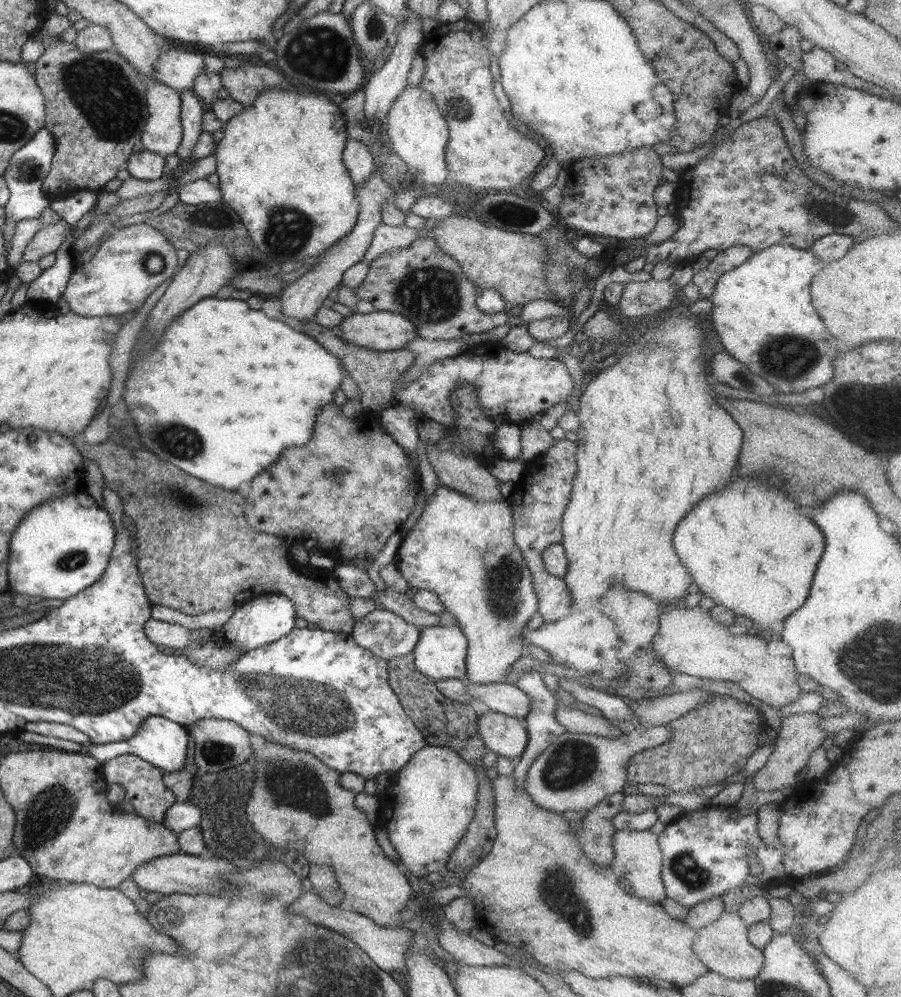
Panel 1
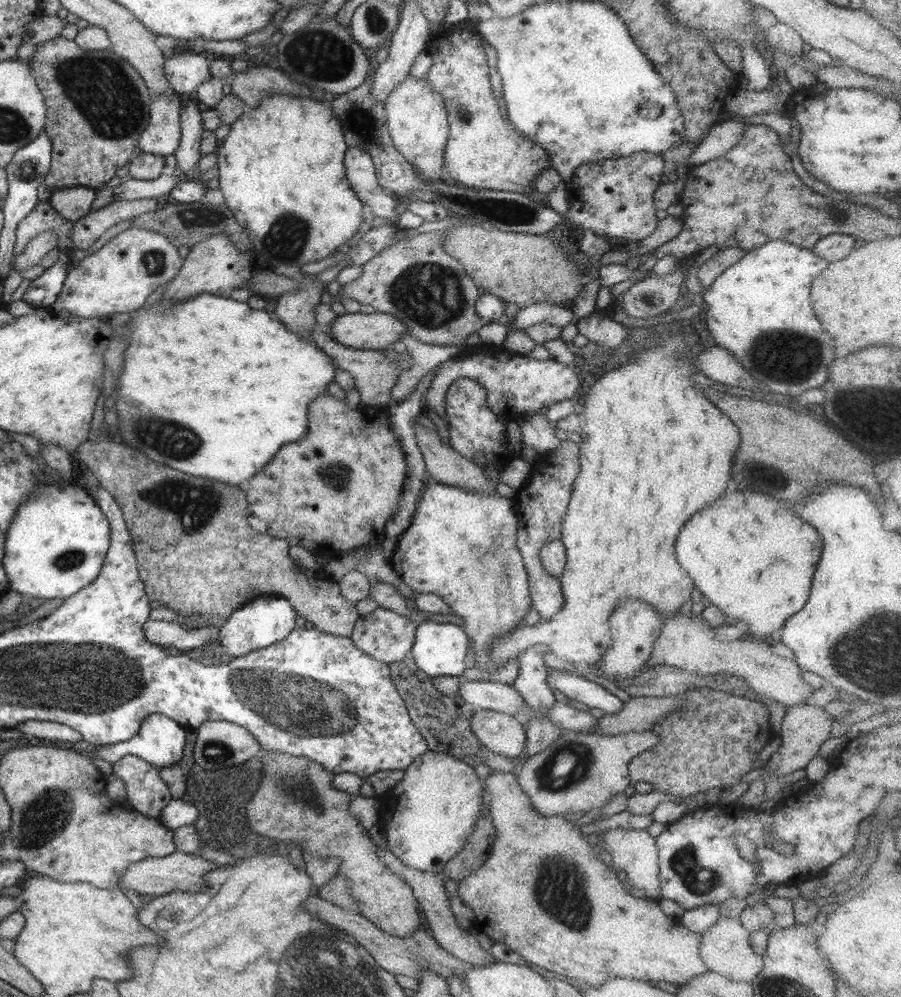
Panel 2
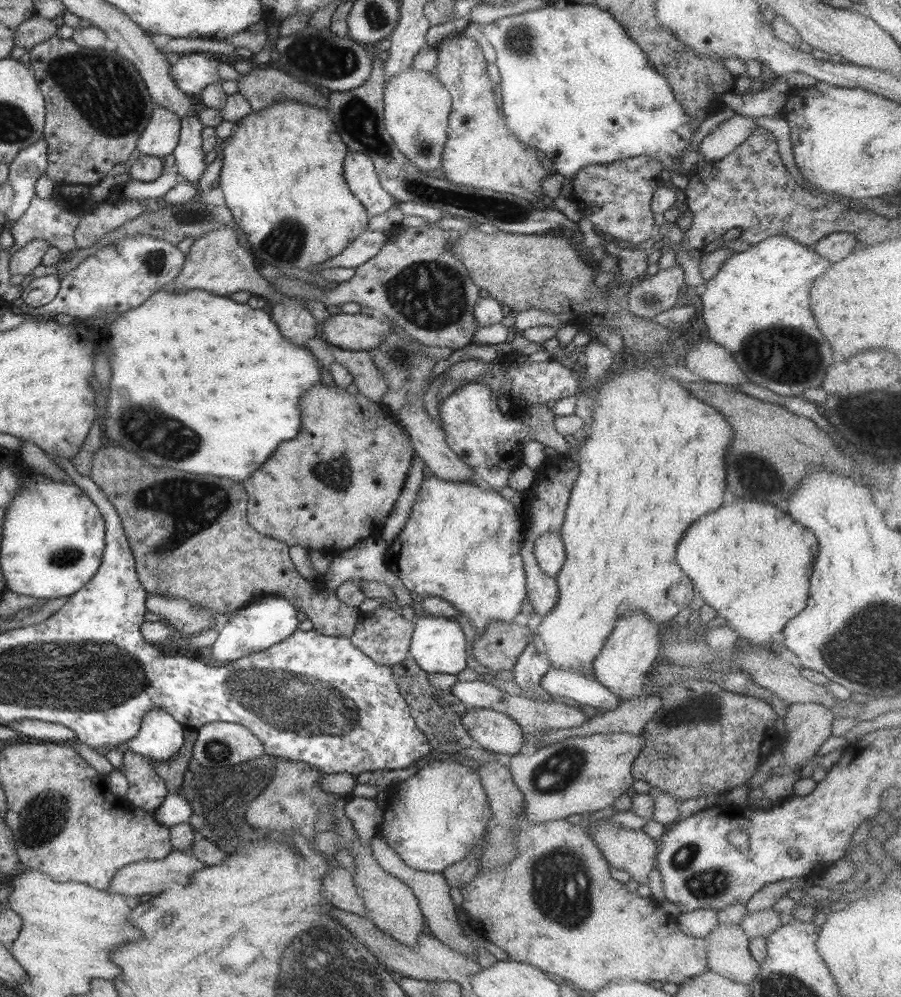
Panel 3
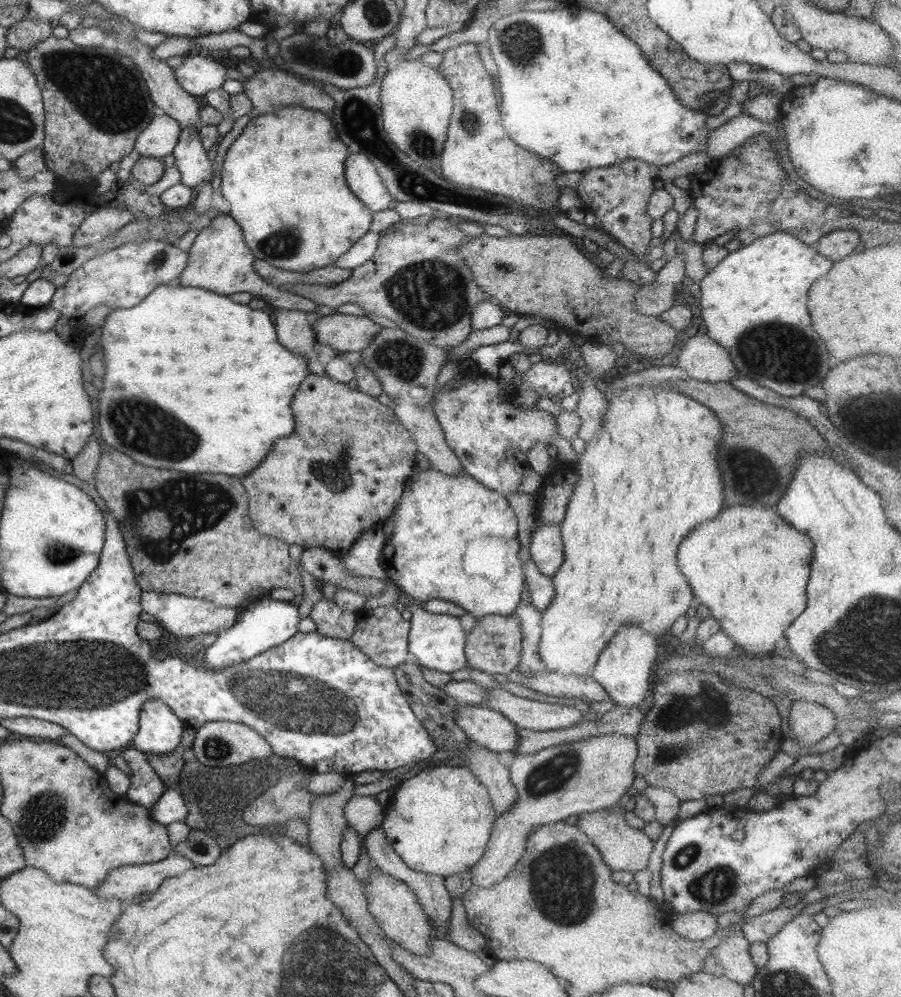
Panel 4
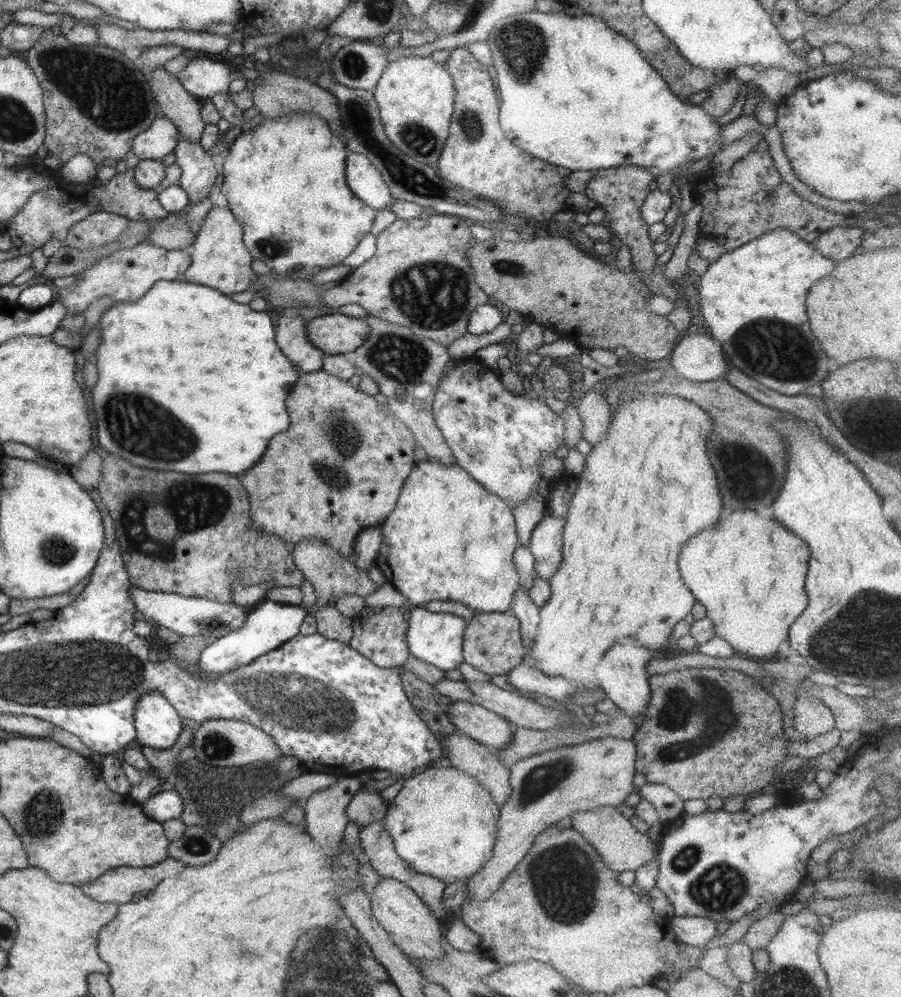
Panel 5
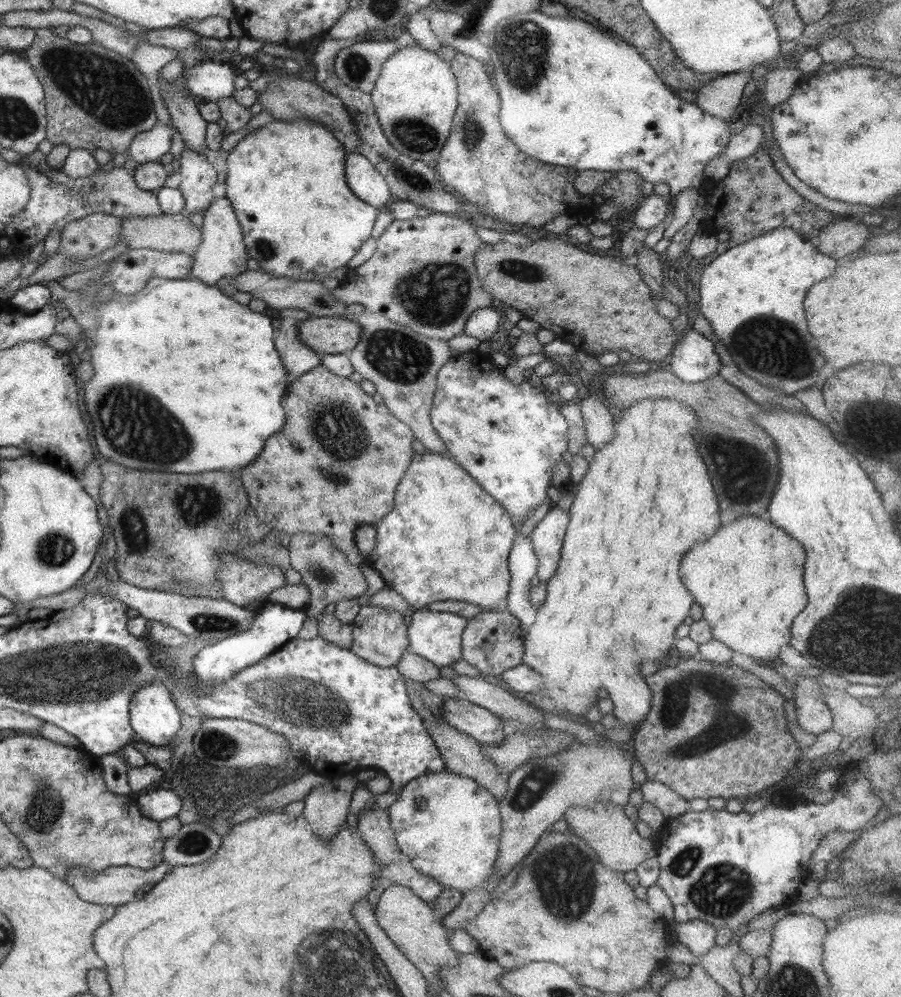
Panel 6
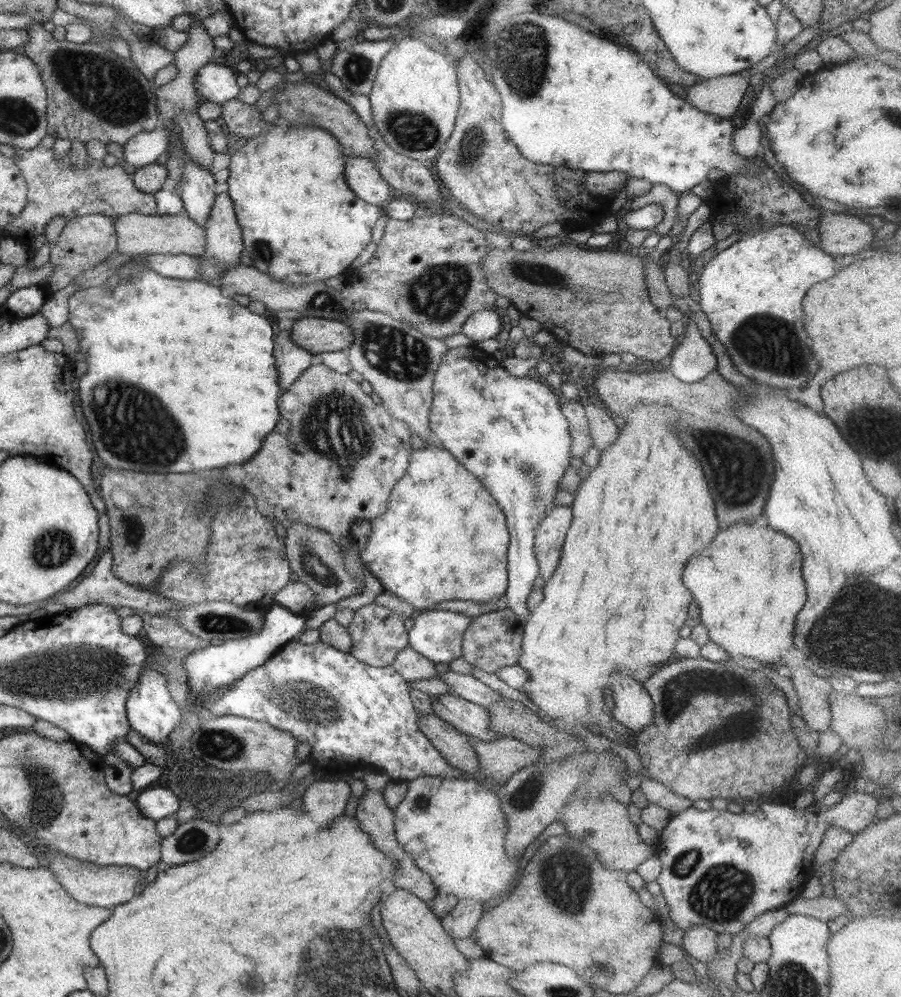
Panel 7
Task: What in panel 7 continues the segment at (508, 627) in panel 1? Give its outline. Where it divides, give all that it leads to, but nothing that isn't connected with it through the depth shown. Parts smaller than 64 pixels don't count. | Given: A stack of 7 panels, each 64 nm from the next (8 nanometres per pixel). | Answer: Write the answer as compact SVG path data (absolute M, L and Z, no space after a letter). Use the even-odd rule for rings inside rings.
M426 445L422 450L413 449L408 456L408 465L403 476L393 485L385 510L369 521L370 531L366 543L359 549L359 558L367 572L378 581L383 591L410 604L415 610L433 609L436 604L449 600L473 601L487 603L488 600L501 598L507 590L506 550L509 533L506 520L497 501L485 490L485 487L462 464L453 458L450 452L440 446Z

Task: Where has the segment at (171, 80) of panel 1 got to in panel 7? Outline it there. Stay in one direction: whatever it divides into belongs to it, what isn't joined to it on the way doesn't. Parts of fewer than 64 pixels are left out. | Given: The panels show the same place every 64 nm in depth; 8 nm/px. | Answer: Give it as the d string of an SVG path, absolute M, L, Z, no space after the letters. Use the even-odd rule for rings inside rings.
M207 63L195 74L193 88L210 102L223 105L239 95L233 71L217 63Z

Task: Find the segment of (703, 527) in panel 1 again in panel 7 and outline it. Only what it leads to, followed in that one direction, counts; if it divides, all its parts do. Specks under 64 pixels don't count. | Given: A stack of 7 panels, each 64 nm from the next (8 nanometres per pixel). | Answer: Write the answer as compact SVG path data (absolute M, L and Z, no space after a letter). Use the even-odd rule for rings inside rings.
M738 522L721 528L713 540L689 560L681 580L699 608L697 620L707 630L709 641L724 650L738 667L758 670L779 665L782 653L794 647L793 620L805 604L806 589L801 577L801 553L797 543L767 525L755 527L752 523Z

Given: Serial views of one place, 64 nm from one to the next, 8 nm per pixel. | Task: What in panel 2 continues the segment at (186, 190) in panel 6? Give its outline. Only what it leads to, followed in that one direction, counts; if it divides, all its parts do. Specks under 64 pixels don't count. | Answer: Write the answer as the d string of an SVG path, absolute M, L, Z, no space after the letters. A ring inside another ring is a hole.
M183 101L180 106L180 140L173 156L176 158L176 168L179 168L188 180L198 177L198 162L202 127L201 112L195 102Z

